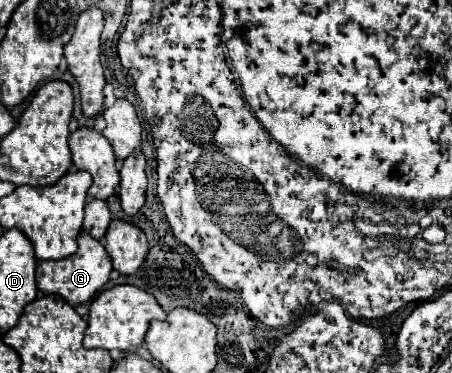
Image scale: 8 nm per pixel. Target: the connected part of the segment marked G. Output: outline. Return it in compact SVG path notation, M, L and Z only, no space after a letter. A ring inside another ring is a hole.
M81 232L77 238L77 244L79 244L79 250L73 256L37 264L37 288L43 294L55 294L55 296L65 298L67 302L71 302L71 306L89 302L109 280L111 270L113 270L111 256L107 254L107 250L103 248L103 244L99 240L95 240L87 232Z

